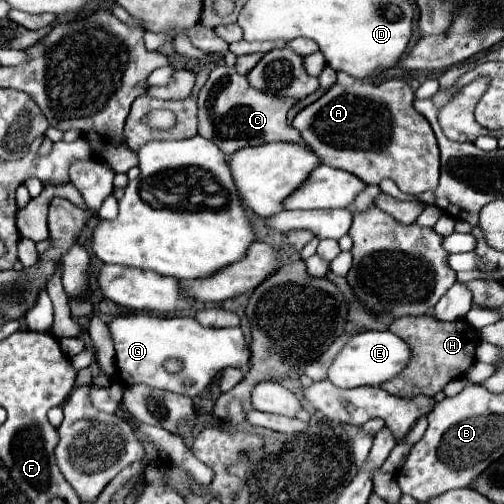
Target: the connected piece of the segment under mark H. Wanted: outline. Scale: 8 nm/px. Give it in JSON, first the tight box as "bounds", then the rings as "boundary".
{"bounds":[379,315,479,399],"boundary":[[[427,315],[401,317],[401,319],[395,319],[391,323],[389,331],[395,333],[397,337],[401,337],[409,345],[413,359],[409,359],[409,365],[397,377],[393,377],[393,381],[385,381],[379,387],[389,391],[389,393],[395,391],[395,395],[403,397],[403,399],[413,399],[417,395],[433,397],[451,379],[463,377],[463,373],[469,369],[469,365],[475,359],[473,353],[475,353],[477,341],[479,341],[475,329],[471,329],[463,319],[451,321],[451,323],[441,323],[441,321],[435,321],[433,317],[427,317]]]}

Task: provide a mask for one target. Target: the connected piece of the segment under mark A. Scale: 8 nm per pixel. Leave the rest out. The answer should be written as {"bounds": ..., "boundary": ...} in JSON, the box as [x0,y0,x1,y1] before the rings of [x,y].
{"bounds":[293,73,437,195],"boundary":[[[337,73],[335,85],[295,115],[293,127],[297,127],[321,163],[349,171],[363,183],[377,185],[381,179],[389,177],[409,195],[419,195],[437,187],[437,139],[429,121],[413,109],[413,89],[403,79],[377,85],[347,73]]]}

